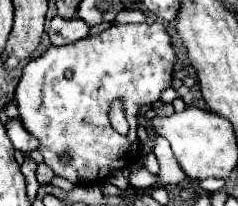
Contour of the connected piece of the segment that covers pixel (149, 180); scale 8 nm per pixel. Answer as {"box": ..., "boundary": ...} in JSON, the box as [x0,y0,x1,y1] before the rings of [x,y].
{"box":[129,168,157,188],"boundary":[[[145,168],[129,172],[129,184],[135,188],[155,188],[155,180],[157,180],[157,176],[149,174]]]}

